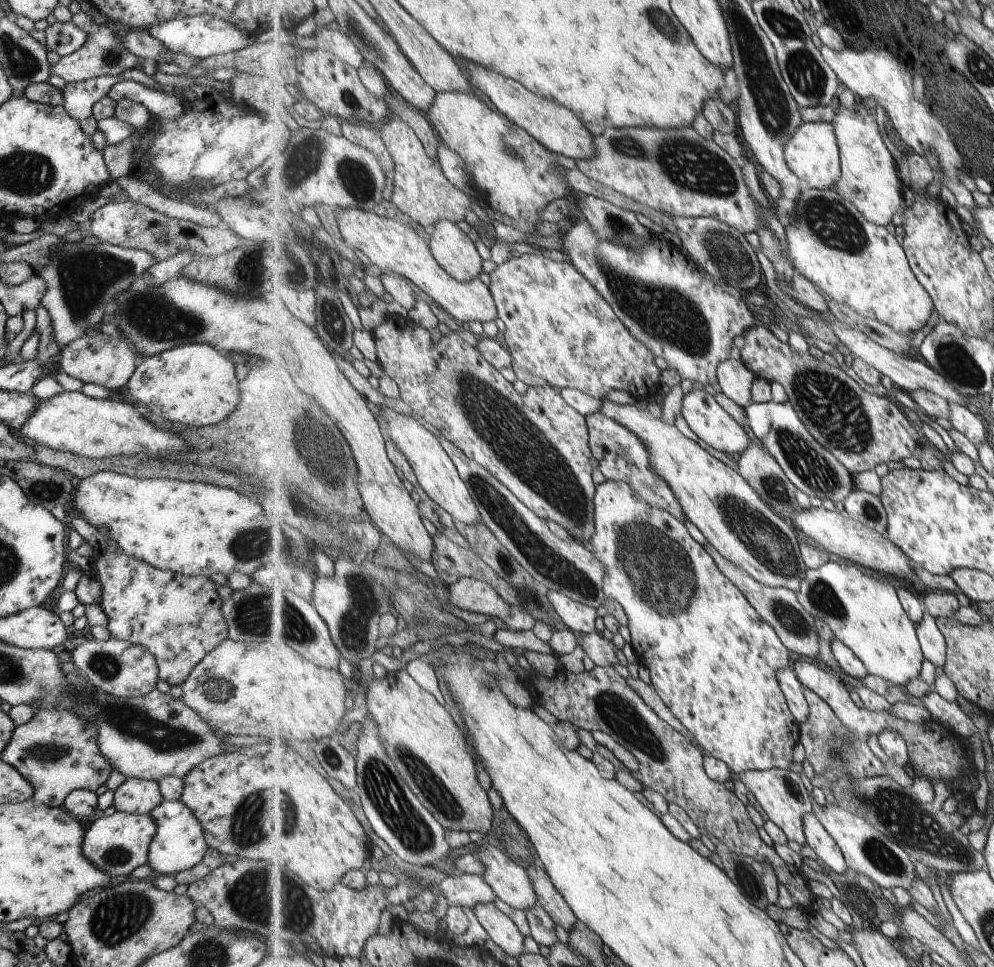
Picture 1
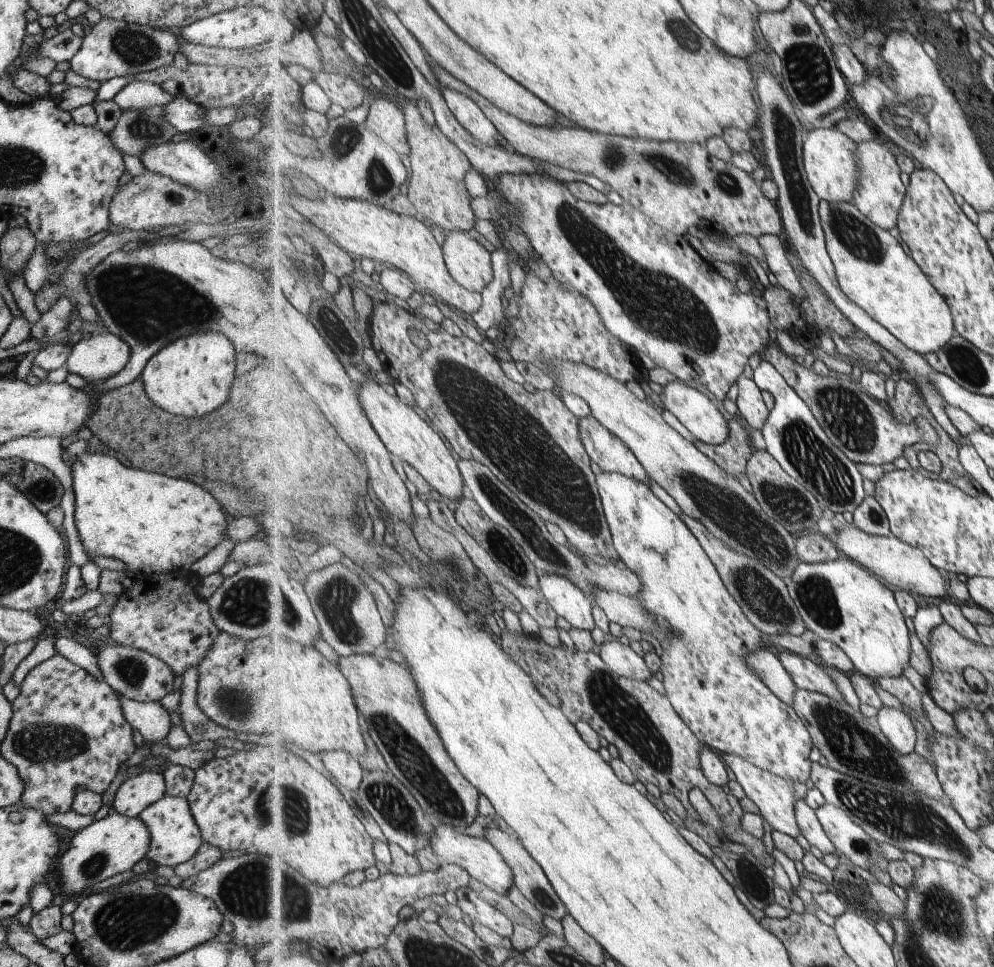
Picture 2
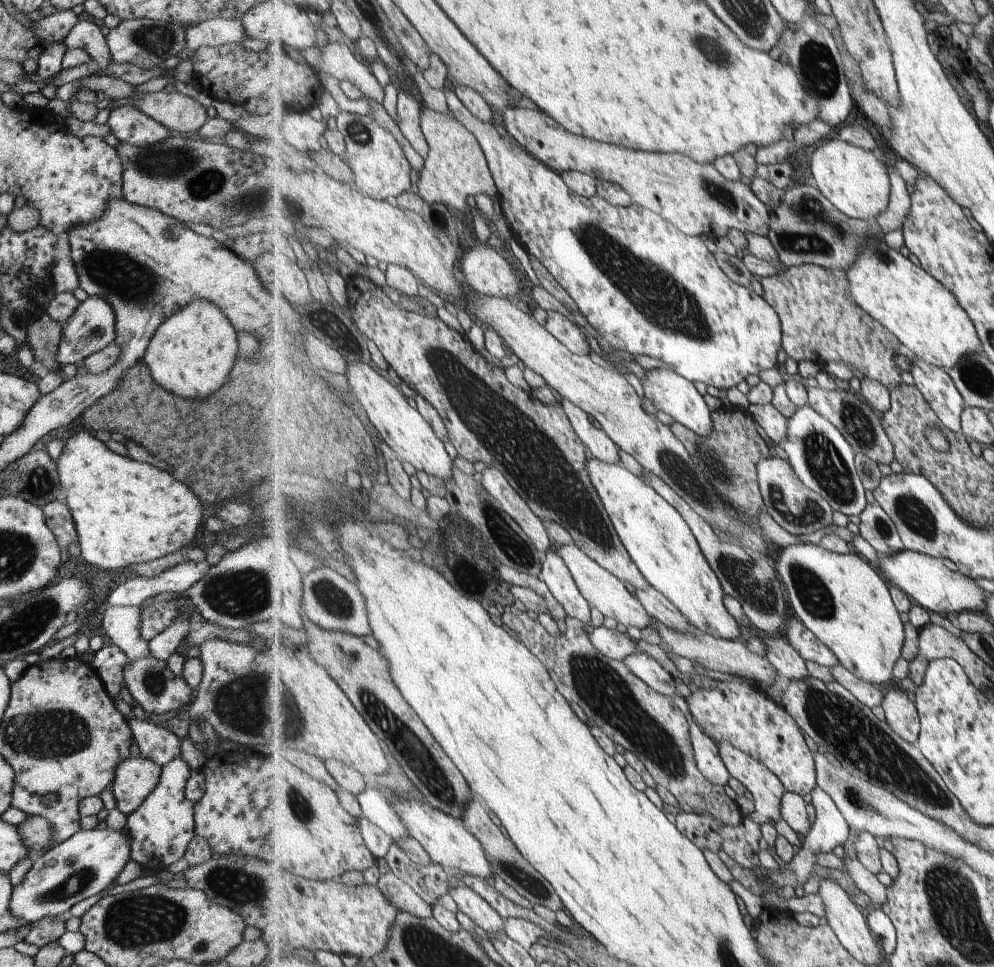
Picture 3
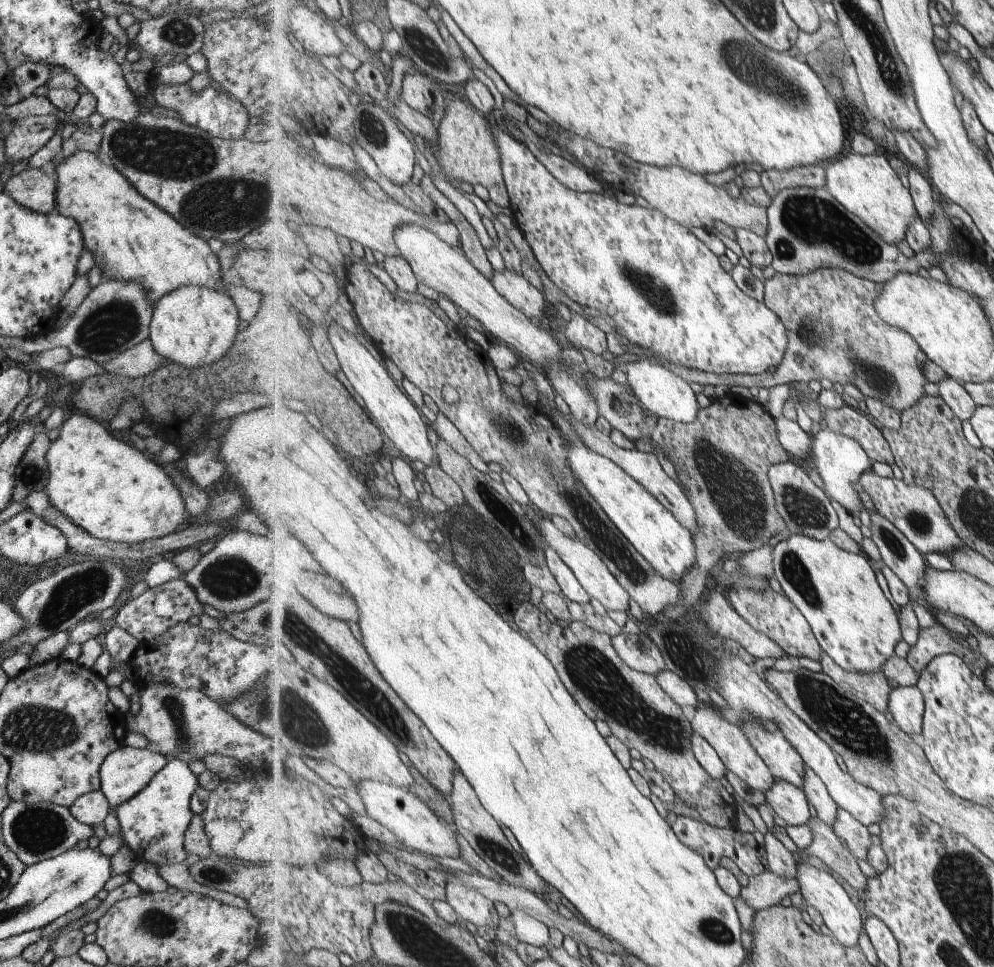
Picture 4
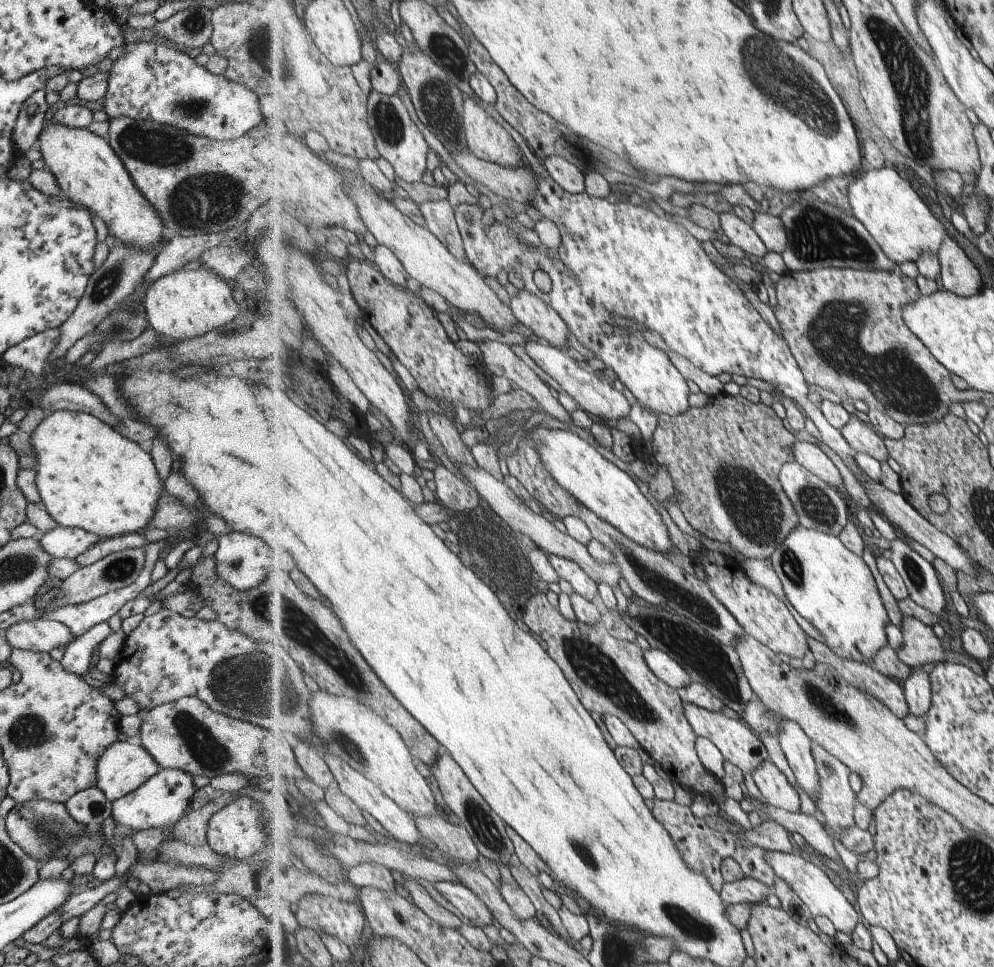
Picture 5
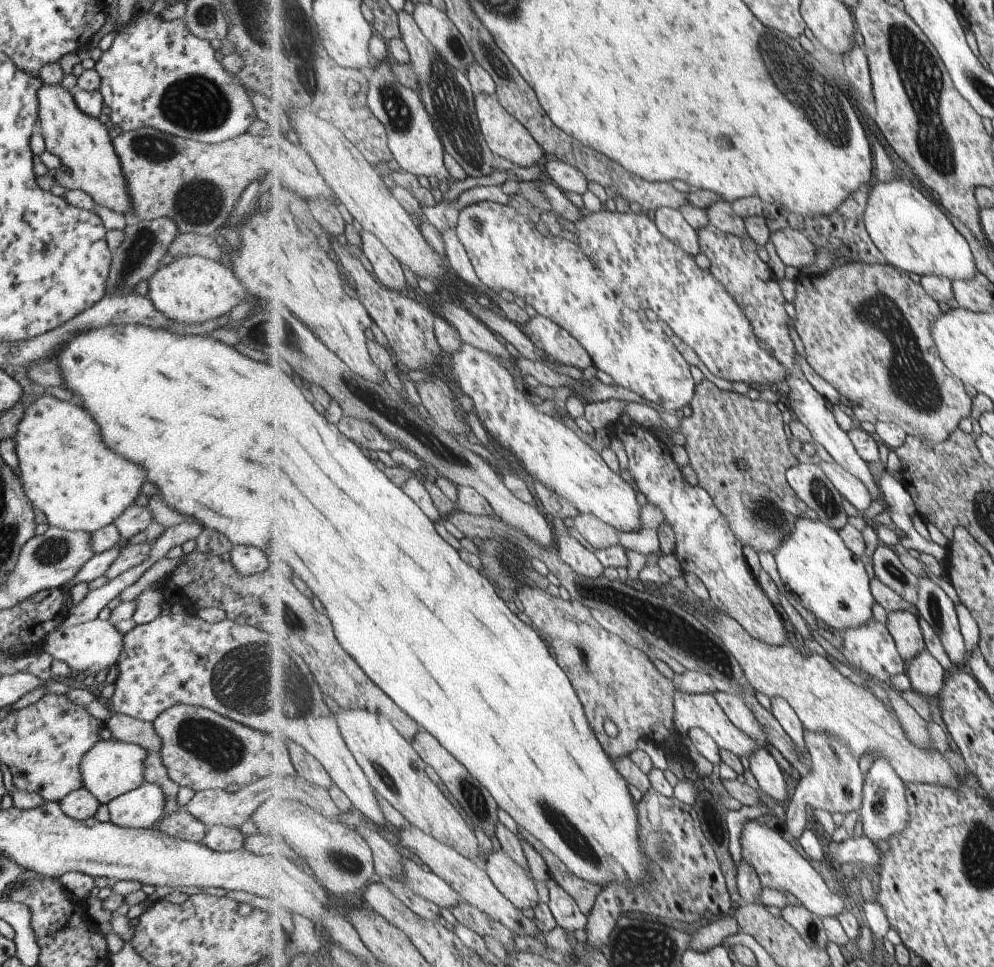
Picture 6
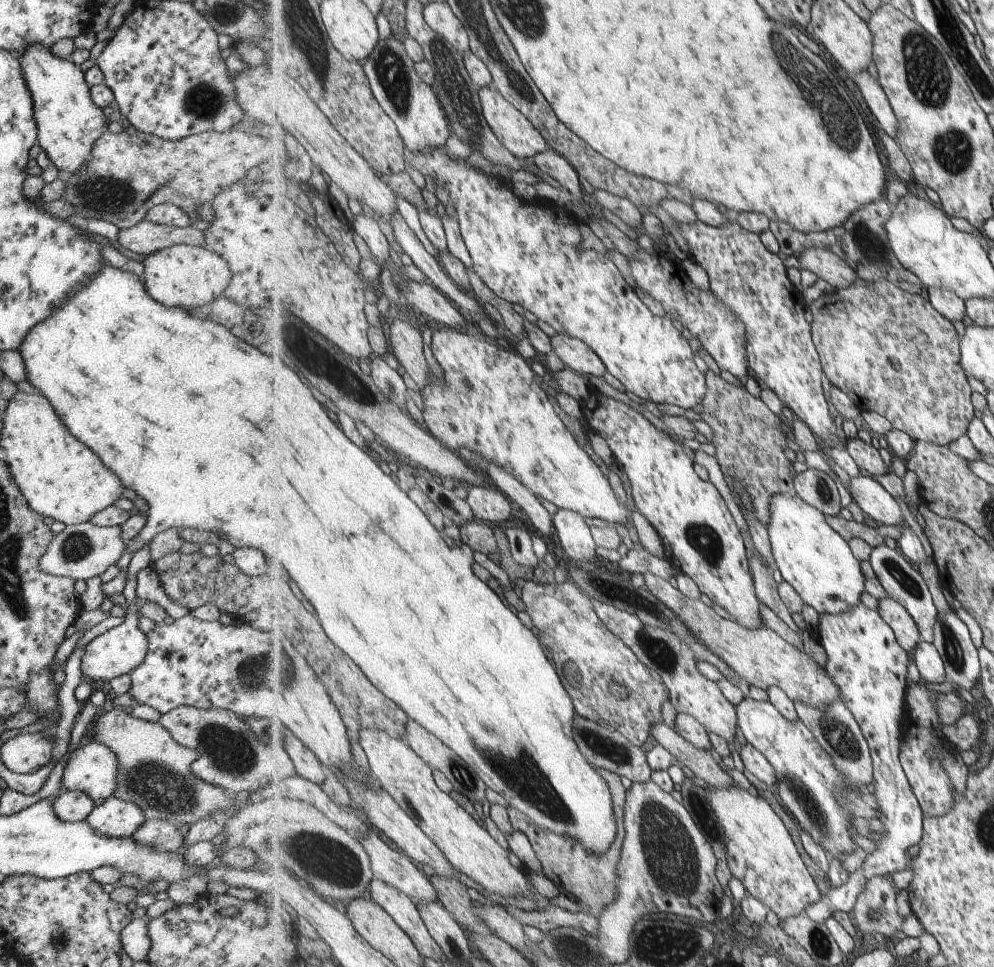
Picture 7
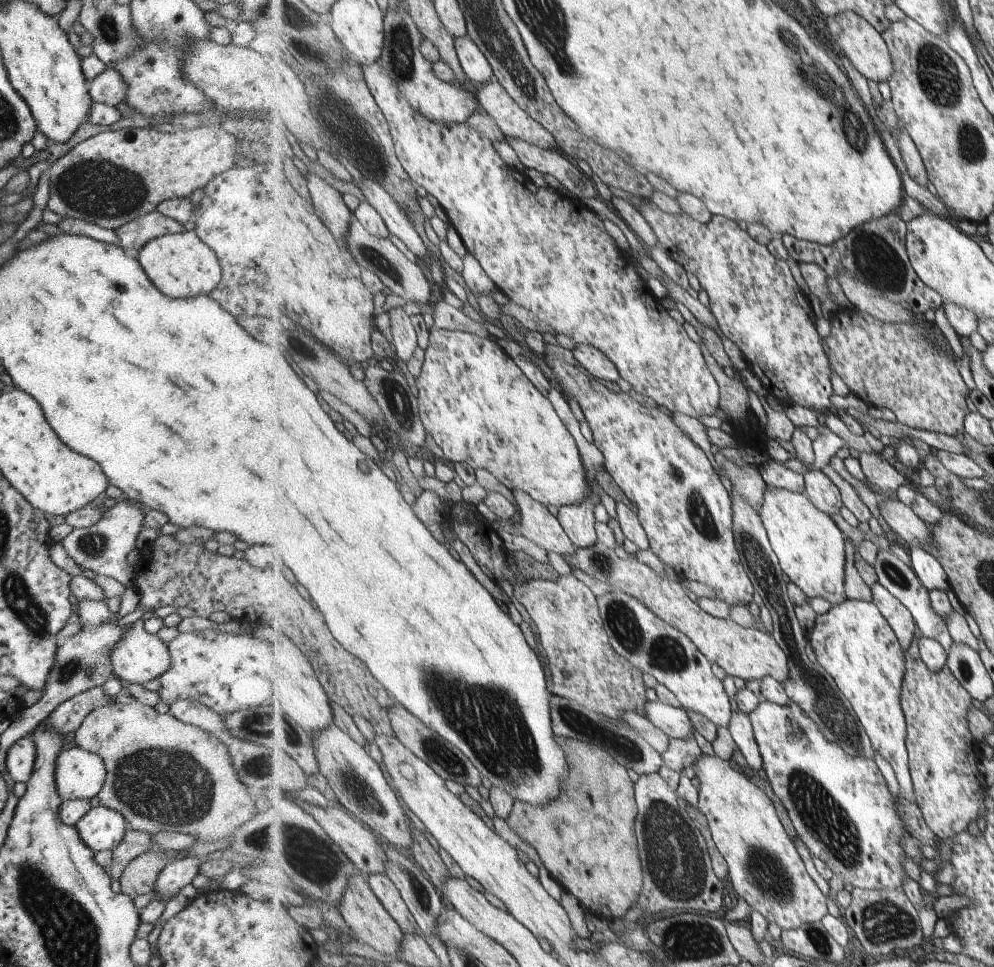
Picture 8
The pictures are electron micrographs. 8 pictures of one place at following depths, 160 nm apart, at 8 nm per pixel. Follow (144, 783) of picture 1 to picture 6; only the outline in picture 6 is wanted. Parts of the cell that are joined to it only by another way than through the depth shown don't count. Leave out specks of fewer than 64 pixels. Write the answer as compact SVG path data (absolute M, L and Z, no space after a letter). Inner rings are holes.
M99 739L79 761L81 784L88 790L100 804L107 804L117 795L121 795L135 787L143 780L143 760L147 756L142 746L133 743L122 743L115 739Z

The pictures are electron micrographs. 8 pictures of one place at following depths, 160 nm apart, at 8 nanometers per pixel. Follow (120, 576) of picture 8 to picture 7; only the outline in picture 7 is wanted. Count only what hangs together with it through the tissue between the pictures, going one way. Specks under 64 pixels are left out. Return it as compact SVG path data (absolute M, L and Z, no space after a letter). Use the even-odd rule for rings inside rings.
M89 521L76 525L67 525L61 532L54 534L47 550L40 557L38 567L40 571L53 576L64 576L76 581L85 581L92 576L99 576L124 553L126 544L121 538L121 527L99 526Z

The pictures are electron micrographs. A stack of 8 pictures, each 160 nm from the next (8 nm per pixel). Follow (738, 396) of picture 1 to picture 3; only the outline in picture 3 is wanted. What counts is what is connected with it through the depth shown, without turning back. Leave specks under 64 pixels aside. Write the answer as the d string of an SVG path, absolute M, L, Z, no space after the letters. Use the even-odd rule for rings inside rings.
M772 403L750 404L747 410L773 442L783 442L787 438L789 420Z

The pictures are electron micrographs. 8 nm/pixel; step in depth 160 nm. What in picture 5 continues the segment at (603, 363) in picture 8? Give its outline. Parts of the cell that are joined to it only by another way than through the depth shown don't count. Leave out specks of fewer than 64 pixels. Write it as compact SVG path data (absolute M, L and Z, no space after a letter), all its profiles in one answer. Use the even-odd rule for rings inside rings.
M525 289L521 290L517 298L512 298L511 309L519 323L547 343L561 350L569 344L569 334L572 333L569 325L551 305L541 300L541 297Z

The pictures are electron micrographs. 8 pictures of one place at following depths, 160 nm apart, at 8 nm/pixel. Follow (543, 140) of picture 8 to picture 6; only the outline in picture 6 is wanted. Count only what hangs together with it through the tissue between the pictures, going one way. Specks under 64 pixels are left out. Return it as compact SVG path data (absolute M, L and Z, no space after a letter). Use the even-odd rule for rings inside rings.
M476 93L476 107L482 128L482 139L487 139L490 149L507 160L512 160L519 166L542 165L545 161L542 145L539 141L511 114L502 104L496 94Z

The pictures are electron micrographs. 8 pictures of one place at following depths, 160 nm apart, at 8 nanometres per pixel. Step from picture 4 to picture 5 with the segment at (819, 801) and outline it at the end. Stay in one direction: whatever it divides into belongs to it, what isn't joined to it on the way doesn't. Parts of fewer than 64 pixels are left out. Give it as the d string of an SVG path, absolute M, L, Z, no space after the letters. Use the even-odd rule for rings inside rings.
M787 717L780 724L777 740L798 786L816 804L820 776L812 753L813 741L798 722Z

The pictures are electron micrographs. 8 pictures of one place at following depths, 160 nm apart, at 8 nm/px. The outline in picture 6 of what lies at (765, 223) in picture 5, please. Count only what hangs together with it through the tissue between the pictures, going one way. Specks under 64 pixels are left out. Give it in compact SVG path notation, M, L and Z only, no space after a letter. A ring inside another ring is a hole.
M797 223L791 228L772 233L773 246L786 266L794 266L798 270L811 267L818 255L816 244L797 227Z

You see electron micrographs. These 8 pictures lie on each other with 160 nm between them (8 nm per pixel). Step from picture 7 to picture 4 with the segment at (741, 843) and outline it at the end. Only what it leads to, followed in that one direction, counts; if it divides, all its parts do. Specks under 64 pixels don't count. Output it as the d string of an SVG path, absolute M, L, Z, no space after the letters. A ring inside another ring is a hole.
M802 862L797 864L797 878L800 884L800 893L805 897L806 904L814 906L824 918L824 924L833 936L846 947L857 947L861 933L864 931L861 910L853 904L847 890L835 880L833 874L821 871L811 864Z

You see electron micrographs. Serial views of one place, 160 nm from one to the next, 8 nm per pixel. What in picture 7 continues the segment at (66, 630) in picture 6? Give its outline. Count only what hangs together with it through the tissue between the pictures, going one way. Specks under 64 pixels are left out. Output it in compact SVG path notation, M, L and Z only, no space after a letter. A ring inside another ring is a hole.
M147 542L139 550L133 553L128 567L126 569L126 581L122 590L127 609L124 611L124 620L122 624L106 631L105 633L91 639L85 647L85 652L81 656L80 671L85 678L89 680L111 680L121 674L129 674L132 669L137 668L142 662L148 651L148 642L146 634L137 629L136 605L134 604L136 574L141 569L150 565L150 542Z

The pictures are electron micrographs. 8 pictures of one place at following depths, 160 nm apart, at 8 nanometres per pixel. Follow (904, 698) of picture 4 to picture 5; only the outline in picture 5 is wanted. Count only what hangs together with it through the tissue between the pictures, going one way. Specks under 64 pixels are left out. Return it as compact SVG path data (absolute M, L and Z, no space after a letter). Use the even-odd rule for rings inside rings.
M921 669L911 670L907 679L902 682L910 712L916 716L927 716L934 698L930 674Z

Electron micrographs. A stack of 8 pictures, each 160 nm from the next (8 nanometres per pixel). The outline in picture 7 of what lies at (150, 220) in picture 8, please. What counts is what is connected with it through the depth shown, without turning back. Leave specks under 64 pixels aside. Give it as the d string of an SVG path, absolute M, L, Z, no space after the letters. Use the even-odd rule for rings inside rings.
M147 218L126 229L119 229L116 242L119 248L139 256L150 255L174 244L204 246L203 231L191 226L172 227L151 222Z

